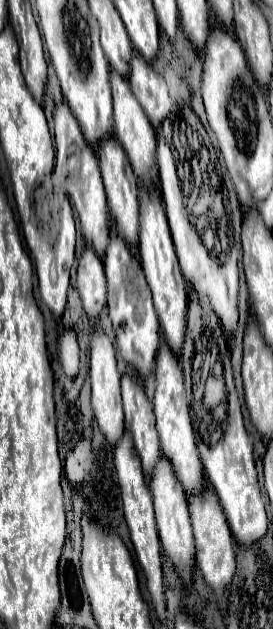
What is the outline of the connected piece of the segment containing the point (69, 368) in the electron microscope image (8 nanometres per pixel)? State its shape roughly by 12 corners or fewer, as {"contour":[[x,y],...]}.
{"contour":[[74,331],[60,335],[60,363],[74,377],[80,369]]}

